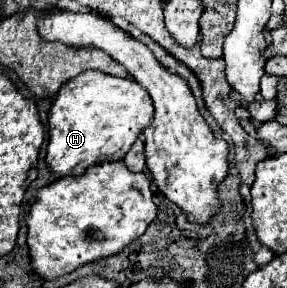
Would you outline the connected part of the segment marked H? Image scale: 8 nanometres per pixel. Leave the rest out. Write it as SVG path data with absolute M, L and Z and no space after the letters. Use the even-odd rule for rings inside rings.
M86 70L76 78L64 82L52 102L48 112L48 148L46 148L46 164L58 176L80 176L92 164L102 162L120 162L124 160L130 146L138 140L142 128L150 124L154 116L152 98L148 92L134 82L132 78L116 78L98 70Z

